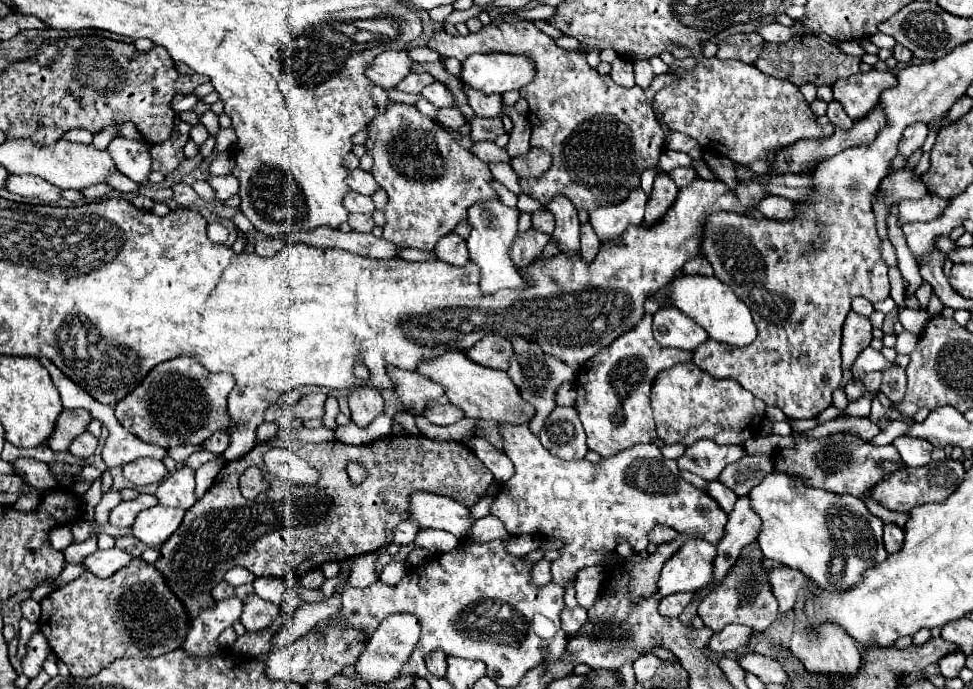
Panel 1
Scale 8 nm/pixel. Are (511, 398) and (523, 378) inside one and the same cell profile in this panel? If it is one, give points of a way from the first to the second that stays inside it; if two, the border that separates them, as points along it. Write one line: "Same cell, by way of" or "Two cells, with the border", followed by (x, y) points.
Two cells, with the border (507, 372), (513, 383), (519, 388), (523, 399), (536, 409), (536, 417), (529, 424)

